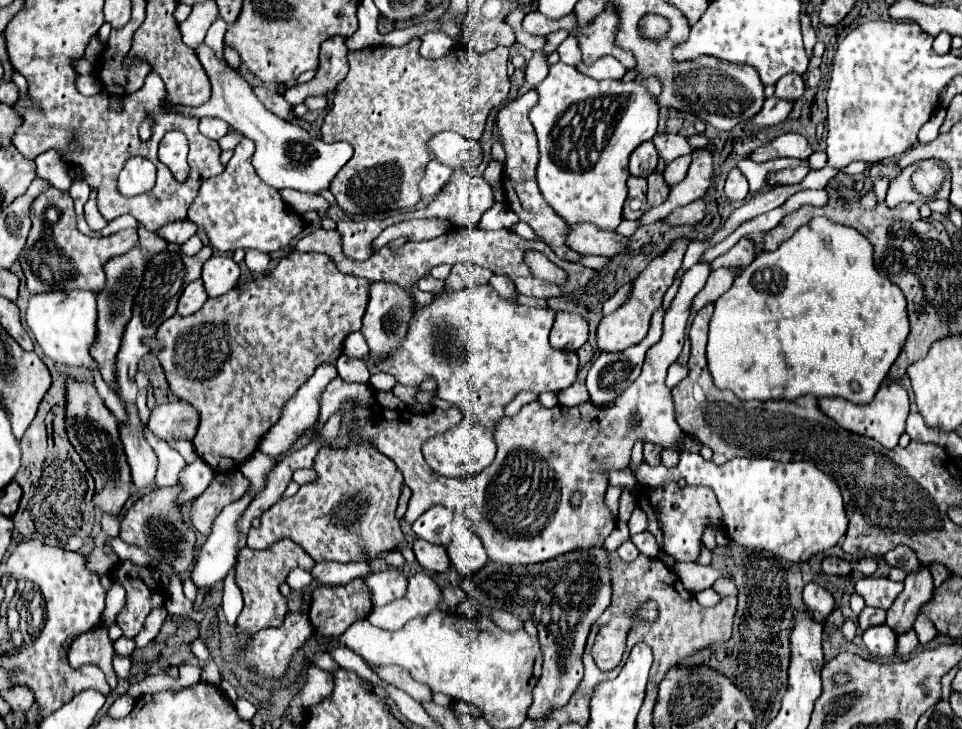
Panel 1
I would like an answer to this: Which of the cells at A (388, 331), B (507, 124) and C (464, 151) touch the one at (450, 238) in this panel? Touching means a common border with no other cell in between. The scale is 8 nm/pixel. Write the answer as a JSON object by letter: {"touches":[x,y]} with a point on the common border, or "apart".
{"A":{"touches":[392,283]},"B":{"touches":[557,255]},"C":"apart"}

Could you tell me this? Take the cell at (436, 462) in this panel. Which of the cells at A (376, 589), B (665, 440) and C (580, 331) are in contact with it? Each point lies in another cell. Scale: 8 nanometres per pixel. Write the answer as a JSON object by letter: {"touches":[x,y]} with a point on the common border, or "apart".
{"A":"apart","B":{"touches":[444,432]},"C":{"touches":[552,344]}}

